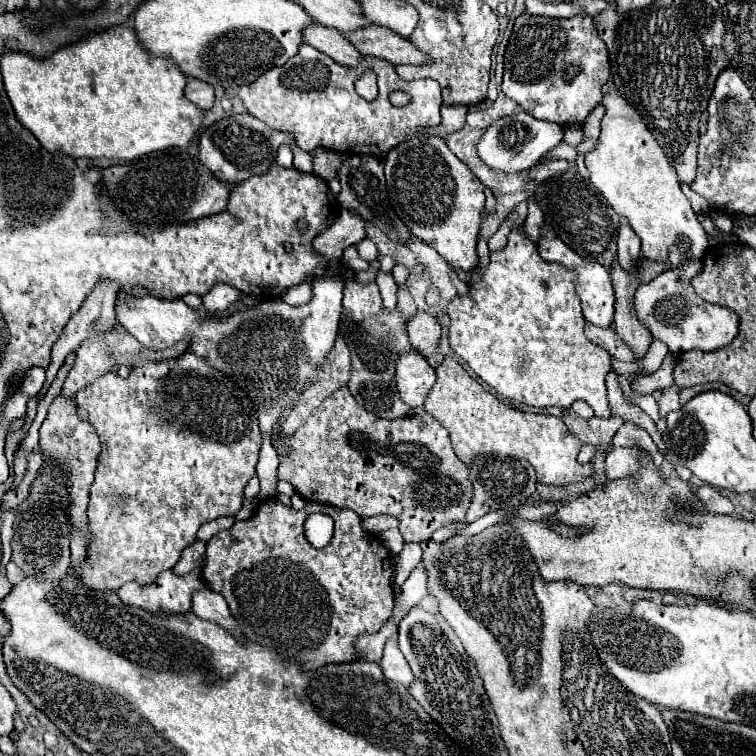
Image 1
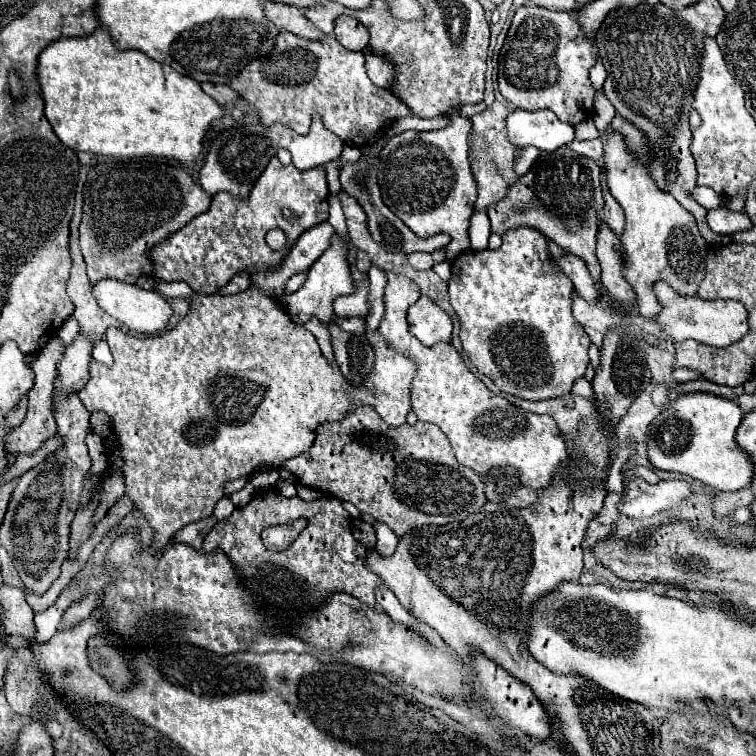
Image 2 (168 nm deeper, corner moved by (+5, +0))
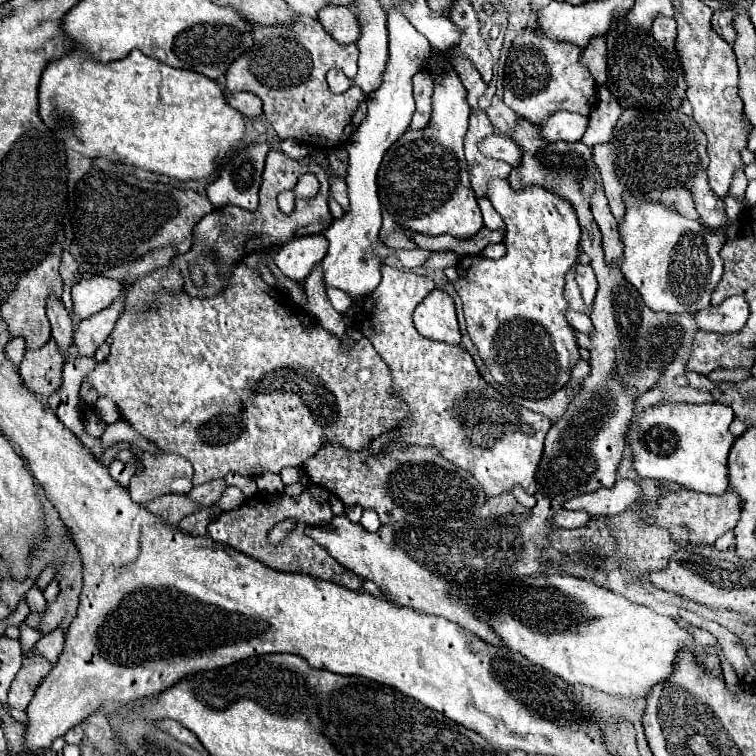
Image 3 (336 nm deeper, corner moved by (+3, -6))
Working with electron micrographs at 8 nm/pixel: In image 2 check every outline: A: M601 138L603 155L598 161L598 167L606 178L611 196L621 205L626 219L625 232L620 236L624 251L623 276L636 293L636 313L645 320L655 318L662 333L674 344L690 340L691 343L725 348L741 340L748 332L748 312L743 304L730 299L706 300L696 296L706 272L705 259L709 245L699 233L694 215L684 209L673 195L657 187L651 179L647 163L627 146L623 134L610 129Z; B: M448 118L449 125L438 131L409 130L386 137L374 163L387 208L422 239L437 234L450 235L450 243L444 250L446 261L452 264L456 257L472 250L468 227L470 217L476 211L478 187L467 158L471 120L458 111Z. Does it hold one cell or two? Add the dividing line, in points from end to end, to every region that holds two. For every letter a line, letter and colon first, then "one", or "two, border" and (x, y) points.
A: two, border (695, 296), (680, 294), (664, 280), (658, 280), (652, 286), (660, 304), (654, 317)
B: one

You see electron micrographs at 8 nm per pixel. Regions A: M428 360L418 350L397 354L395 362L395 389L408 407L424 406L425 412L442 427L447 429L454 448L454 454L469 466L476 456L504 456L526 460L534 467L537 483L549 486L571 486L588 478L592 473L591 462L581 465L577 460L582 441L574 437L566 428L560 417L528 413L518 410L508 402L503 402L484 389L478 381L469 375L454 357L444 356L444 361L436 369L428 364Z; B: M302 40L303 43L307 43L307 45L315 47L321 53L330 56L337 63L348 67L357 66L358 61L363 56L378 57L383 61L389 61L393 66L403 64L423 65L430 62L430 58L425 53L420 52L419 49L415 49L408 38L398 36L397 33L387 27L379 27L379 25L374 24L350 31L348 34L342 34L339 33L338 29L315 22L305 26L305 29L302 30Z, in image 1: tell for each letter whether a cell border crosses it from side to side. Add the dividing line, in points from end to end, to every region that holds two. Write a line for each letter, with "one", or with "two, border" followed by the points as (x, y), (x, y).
A: two, border (435, 369), (435, 380), (427, 391), (424, 405)
B: two, border (345, 34), (344, 36), (347, 40), (362, 56)

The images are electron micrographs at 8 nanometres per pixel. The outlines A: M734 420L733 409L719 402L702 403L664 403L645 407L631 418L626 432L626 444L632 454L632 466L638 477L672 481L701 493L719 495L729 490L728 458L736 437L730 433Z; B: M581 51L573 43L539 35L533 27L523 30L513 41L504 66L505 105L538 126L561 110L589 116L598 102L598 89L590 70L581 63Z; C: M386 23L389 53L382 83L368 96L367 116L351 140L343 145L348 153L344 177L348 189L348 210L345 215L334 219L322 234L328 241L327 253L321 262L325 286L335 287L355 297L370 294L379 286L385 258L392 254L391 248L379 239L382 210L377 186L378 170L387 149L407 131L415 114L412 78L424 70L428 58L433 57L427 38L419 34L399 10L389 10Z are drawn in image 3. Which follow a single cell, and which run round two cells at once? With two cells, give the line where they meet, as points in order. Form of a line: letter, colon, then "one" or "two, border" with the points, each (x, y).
A: one
B: one
C: one

